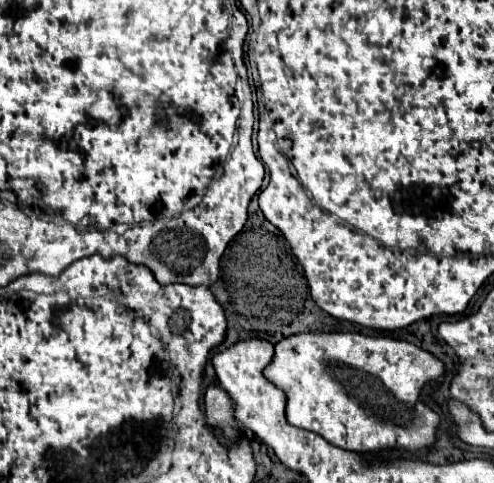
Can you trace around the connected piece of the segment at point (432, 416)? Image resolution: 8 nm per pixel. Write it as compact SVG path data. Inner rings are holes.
M303 332L275 344L275 358L265 368L265 376L275 386L287 390L287 420L311 432L321 434L333 446L351 452L369 452L397 448L407 452L423 452L435 442L439 416L419 402L421 388L443 374L443 362L415 344L393 338L371 338L353 332Z

